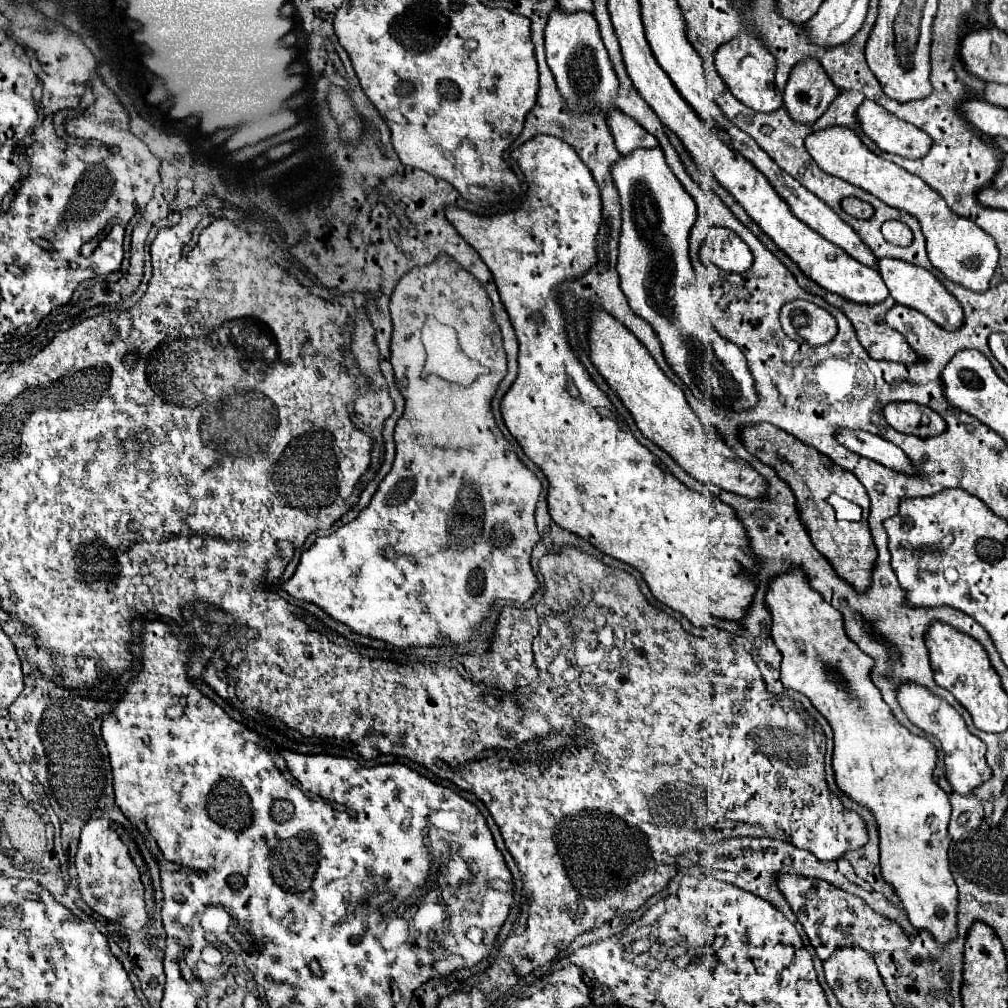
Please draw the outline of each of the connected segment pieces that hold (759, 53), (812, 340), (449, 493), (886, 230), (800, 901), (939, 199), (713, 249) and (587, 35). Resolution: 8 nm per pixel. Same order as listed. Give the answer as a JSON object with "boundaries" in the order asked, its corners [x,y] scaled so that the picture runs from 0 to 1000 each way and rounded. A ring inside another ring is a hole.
{"boundaries":[[[[737,32],[729,40],[717,44],[709,54],[709,63],[713,69],[713,75],[725,89],[725,93],[737,101],[739,105],[747,107],[749,111],[767,111],[777,105],[775,91],[769,85],[769,58],[765,52],[751,40],[749,34]]],[[[785,298],[777,304],[775,323],[783,335],[805,343],[820,341],[830,331],[828,315],[801,298]]],[[[436,252],[426,264],[412,264],[410,268],[406,268],[406,272],[402,272],[392,288],[390,288],[390,294],[388,294],[388,302],[386,302],[386,308],[388,308],[388,315],[390,315],[390,337],[388,337],[388,361],[390,361],[390,367],[392,367],[392,379],[394,379],[394,385],[398,387],[398,391],[402,393],[402,409],[398,413],[398,417],[394,419],[392,423],[392,442],[394,442],[394,452],[392,452],[392,458],[390,458],[390,464],[388,468],[382,472],[382,476],[376,480],[376,486],[372,488],[370,496],[366,498],[366,502],[362,506],[358,506],[358,510],[338,522],[336,526],[332,526],[330,530],[326,532],[318,532],[313,536],[313,540],[303,546],[299,550],[299,558],[295,562],[295,567],[291,569],[289,575],[285,575],[281,579],[283,587],[289,589],[291,593],[297,593],[297,595],[307,595],[311,599],[314,599],[316,603],[320,603],[326,611],[330,611],[332,615],[344,619],[346,623],[350,623],[354,629],[358,631],[368,631],[368,633],[374,633],[374,635],[382,635],[390,641],[396,641],[396,643],[402,643],[402,641],[430,641],[430,639],[459,639],[459,637],[465,637],[469,635],[469,627],[473,625],[473,621],[477,619],[477,615],[481,613],[481,609],[485,607],[487,599],[493,595],[493,593],[499,593],[499,595],[511,595],[515,599],[521,599],[529,587],[533,585],[533,573],[527,565],[527,546],[529,542],[533,540],[535,536],[535,530],[533,530],[533,524],[531,524],[531,500],[533,500],[533,494],[535,494],[535,488],[537,488],[537,478],[533,476],[533,472],[515,456],[515,452],[511,450],[509,442],[501,437],[501,433],[497,431],[497,427],[493,425],[491,421],[491,415],[489,415],[489,409],[487,409],[487,395],[495,383],[495,379],[501,375],[503,371],[503,355],[501,355],[501,347],[499,347],[499,339],[497,339],[497,327],[489,315],[489,304],[485,300],[485,294],[483,294],[483,288],[477,286],[477,280],[473,282],[473,276],[463,270],[461,266],[453,264],[451,256],[445,256],[445,252]],[[430,312],[438,321],[443,321],[443,323],[449,323],[455,331],[455,339],[457,339],[457,345],[463,353],[471,355],[473,359],[477,359],[479,363],[483,363],[487,369],[483,373],[475,373],[465,385],[457,385],[453,381],[447,381],[447,379],[441,379],[438,377],[436,373],[428,371],[424,375],[418,373],[420,369],[420,361],[422,361],[422,345],[420,345],[420,339],[418,339],[418,323],[422,319],[422,315]]],[[[878,220],[876,222],[876,234],[880,240],[890,242],[890,244],[902,244],[906,240],[906,230],[900,222],[896,220]]],[[[771,867],[771,881],[775,883],[777,891],[783,895],[787,907],[795,915],[797,923],[801,925],[811,948],[814,952],[820,952],[826,942],[834,938],[854,938],[858,944],[868,946],[876,942],[902,942],[906,937],[904,931],[898,927],[898,923],[862,901],[862,897],[856,891],[850,891],[822,875],[814,873],[803,873],[795,867]]],[[[820,127],[807,131],[801,135],[799,145],[816,171],[860,188],[862,192],[876,198],[880,204],[906,212],[912,218],[916,232],[920,236],[920,252],[924,262],[932,270],[936,270],[943,280],[957,284],[965,290],[977,290],[981,286],[981,278],[991,258],[989,242],[967,220],[947,212],[939,204],[936,194],[928,190],[922,183],[918,183],[912,175],[906,175],[894,165],[866,153],[858,143],[854,143],[850,133],[842,127]]],[[[705,224],[701,236],[695,242],[695,258],[713,264],[719,270],[741,270],[747,262],[743,244],[723,226]]],[[[551,8],[541,28],[541,50],[543,63],[551,75],[553,87],[561,101],[561,109],[572,115],[578,115],[580,111],[598,111],[604,115],[610,109],[614,79],[594,36],[594,26],[588,14],[559,14],[555,8]]]]}

